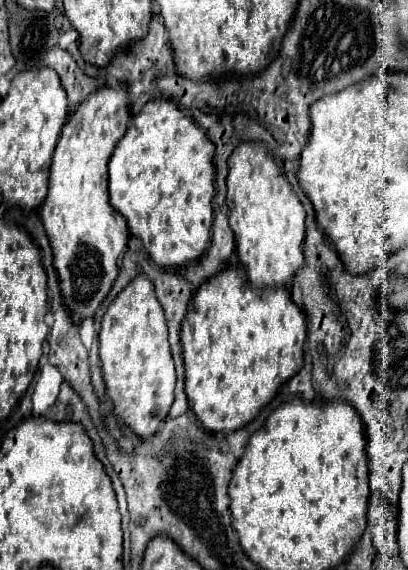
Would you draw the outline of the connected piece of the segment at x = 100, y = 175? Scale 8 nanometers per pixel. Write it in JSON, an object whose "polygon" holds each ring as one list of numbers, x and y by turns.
{"polygon":[[126,85,98,87,88,101,82,101,76,111,68,115,54,149,50,187,46,201,40,207,40,219,54,251,54,267,60,275,64,305,76,321,94,315,108,295,118,275,120,255,124,253,130,237,124,217,110,205,106,169,130,119]]}

